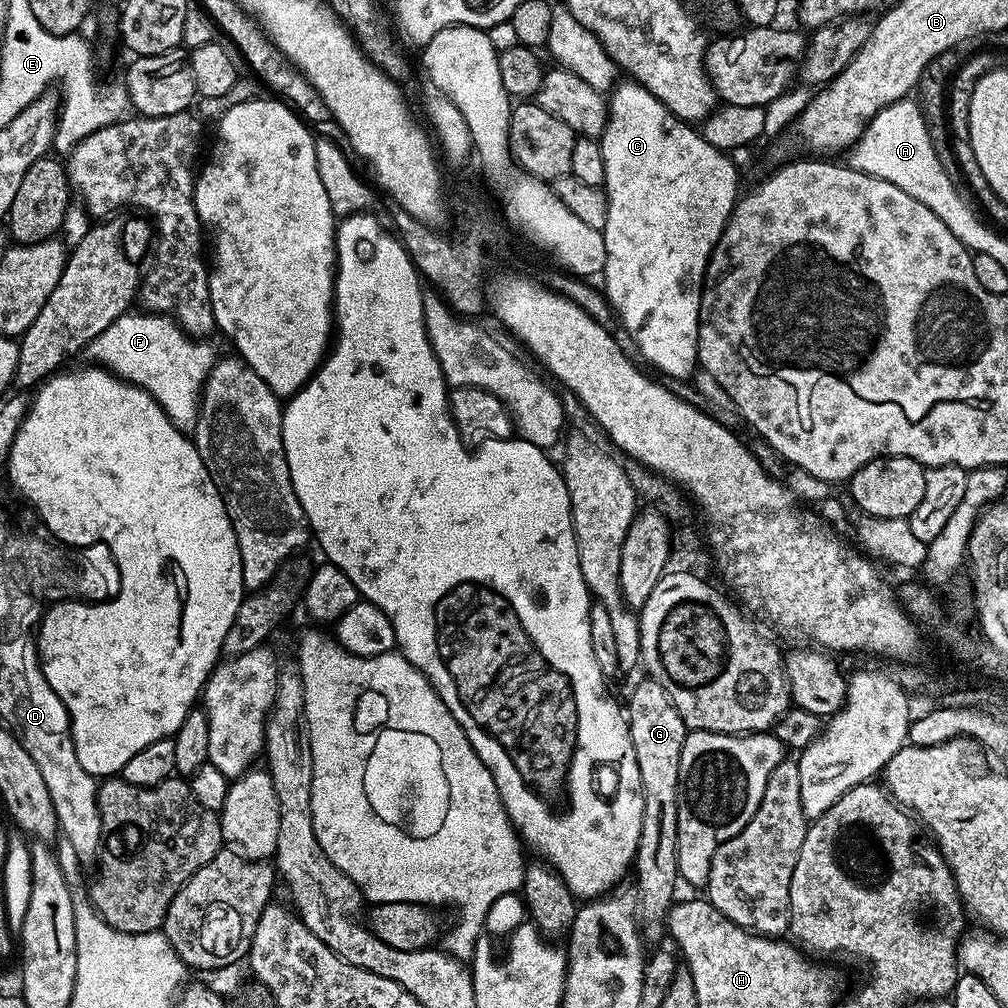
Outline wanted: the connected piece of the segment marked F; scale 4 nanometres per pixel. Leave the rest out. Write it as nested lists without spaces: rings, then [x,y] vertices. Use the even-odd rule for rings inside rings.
[[[141,314],[119,316],[89,342],[86,356],[93,365],[107,368],[127,384],[146,390],[162,406],[170,422],[179,431],[192,434],[200,413],[200,394],[218,353],[204,338],[189,336],[170,316]]]

